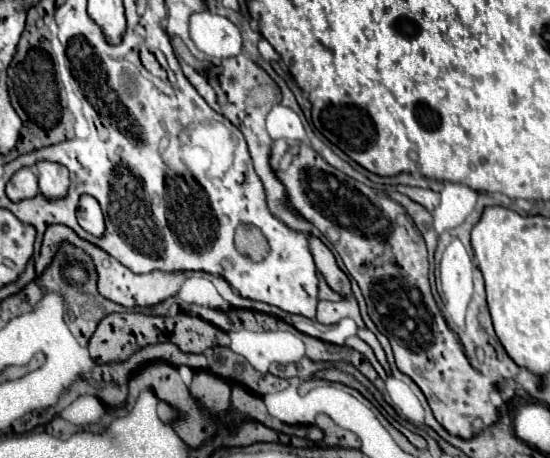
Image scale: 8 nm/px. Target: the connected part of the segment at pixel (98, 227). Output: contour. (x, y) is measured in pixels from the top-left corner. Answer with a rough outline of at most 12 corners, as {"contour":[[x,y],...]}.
{"contour":[[92,195],[78,203],[78,223],[88,233],[104,233],[104,215]]}

